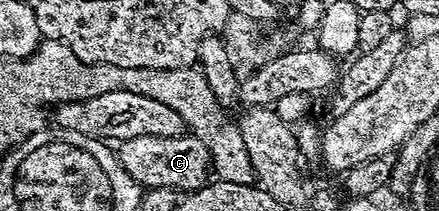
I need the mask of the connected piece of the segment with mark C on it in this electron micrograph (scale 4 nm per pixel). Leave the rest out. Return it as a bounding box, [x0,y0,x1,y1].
[119,134,212,194]

